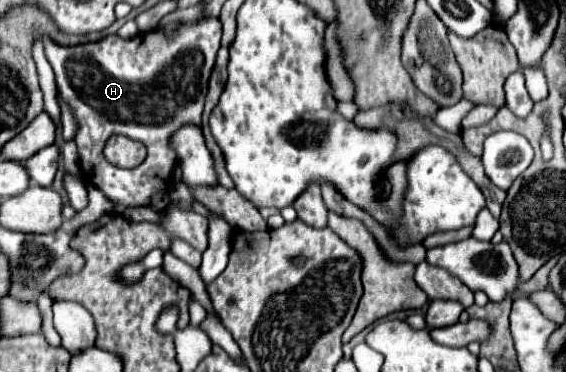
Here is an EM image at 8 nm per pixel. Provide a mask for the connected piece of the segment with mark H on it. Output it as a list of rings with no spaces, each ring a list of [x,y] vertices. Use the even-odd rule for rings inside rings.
[[[217,17],[183,23],[169,35],[155,29],[139,33],[133,39],[109,35],[75,47],[57,45],[49,37],[43,37],[45,55],[55,71],[57,91],[79,121],[75,143],[79,147],[81,173],[113,201],[113,213],[123,215],[129,207],[147,207],[157,193],[171,191],[171,169],[177,163],[171,137],[175,129],[187,123],[201,127],[207,83],[219,41],[221,21]],[[113,135],[145,143],[145,163],[137,169],[111,167],[103,155],[103,147]]]

